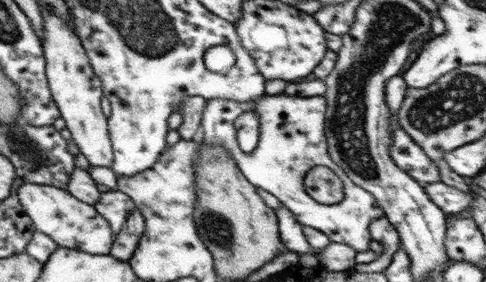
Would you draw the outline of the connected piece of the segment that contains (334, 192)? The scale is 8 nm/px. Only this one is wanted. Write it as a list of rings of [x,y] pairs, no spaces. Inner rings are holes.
[[[316,166],[304,178],[307,195],[325,205],[335,205],[344,198],[343,181],[330,168]]]

